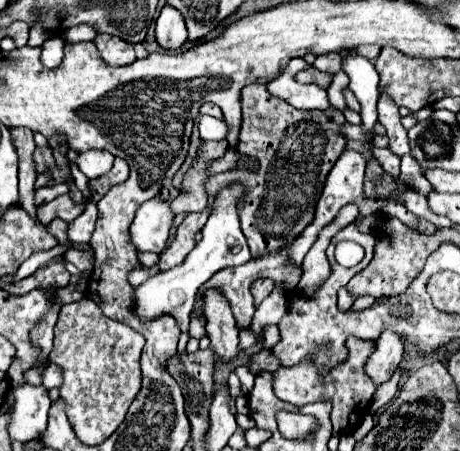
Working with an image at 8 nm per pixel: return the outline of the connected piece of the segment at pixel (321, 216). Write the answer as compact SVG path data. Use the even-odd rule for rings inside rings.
M351 150L343 152L343 154L339 156L339 160L335 162L335 166L331 168L327 180L325 180L325 188L321 190L321 196L319 196L319 200L317 200L317 208L315 208L315 218L313 218L313 222L305 228L305 232L301 232L301 236L297 236L297 240L293 240L291 246L287 246L287 248L289 248L289 260L293 260L295 264L301 264L303 258L305 258L305 254L307 254L307 250L313 246L313 242L315 242L315 238L317 238L317 232L319 232L325 224L329 224L345 204L357 204L361 216L369 216L369 214L375 214L375 212L385 212L385 214L389 214L389 216L397 217L410 228L418 225L420 218L407 211L402 204L367 198L365 192L363 192L363 180L365 180L365 160L363 160L363 156L361 156L359 152L351 152Z

